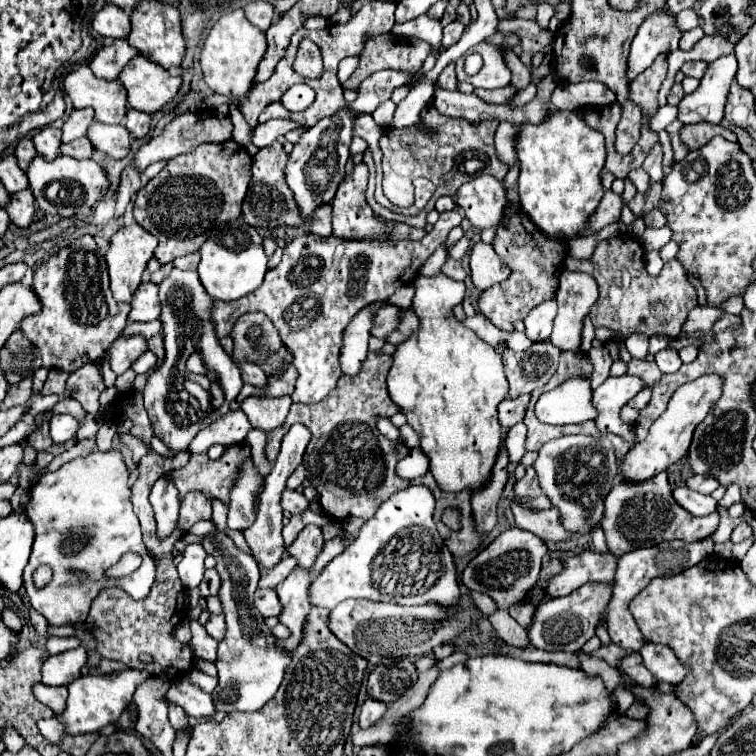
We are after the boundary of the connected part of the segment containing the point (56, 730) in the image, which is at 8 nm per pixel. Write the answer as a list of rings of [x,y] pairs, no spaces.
[[[121,670],[121,672],[111,672],[111,674],[87,674],[79,676],[69,684],[69,698],[67,698],[67,708],[63,714],[55,714],[53,718],[41,719],[37,722],[39,732],[49,744],[59,744],[65,734],[77,736],[77,734],[89,734],[89,732],[99,732],[101,728],[115,724],[119,716],[125,712],[125,706],[131,702],[131,696],[135,688],[147,680],[147,672],[139,670]]]

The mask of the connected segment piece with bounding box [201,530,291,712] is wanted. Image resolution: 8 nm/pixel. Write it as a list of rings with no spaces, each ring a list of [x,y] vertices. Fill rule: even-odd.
[[[217,530],[207,534],[201,544],[205,546],[207,554],[217,558],[217,572],[223,580],[219,598],[223,602],[223,616],[227,622],[227,634],[217,648],[215,666],[219,670],[219,684],[213,690],[213,702],[217,712],[253,712],[263,708],[263,704],[275,696],[285,676],[285,668],[289,666],[291,652],[277,646],[277,638],[263,624],[263,618],[243,602],[243,598],[253,598],[259,582],[259,568],[253,556],[237,550],[237,546]]]

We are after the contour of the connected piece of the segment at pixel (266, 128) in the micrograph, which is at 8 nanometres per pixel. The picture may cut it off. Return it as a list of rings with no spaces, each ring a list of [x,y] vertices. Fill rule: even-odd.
[[[285,119],[269,120],[265,124],[258,124],[253,129],[251,141],[258,148],[271,145],[275,139],[282,138],[289,130],[303,127],[296,122]]]

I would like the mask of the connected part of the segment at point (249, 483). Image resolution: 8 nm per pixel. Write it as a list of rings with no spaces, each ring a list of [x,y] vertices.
[[[247,462],[239,478],[231,490],[231,504],[229,504],[229,516],[227,516],[227,526],[233,530],[245,530],[247,526],[253,524],[255,514],[253,514],[253,498],[255,492],[263,488],[263,478],[255,472],[253,462]]]

